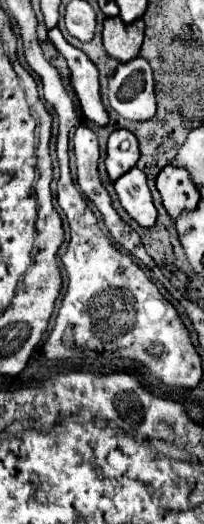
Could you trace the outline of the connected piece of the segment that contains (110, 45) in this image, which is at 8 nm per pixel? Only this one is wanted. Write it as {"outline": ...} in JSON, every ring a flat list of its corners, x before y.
{"outline":[[106,18,104,20,104,48,106,52,116,58,118,62,130,62,140,52,144,38,144,22,136,20,132,24,122,22,120,18]]}

